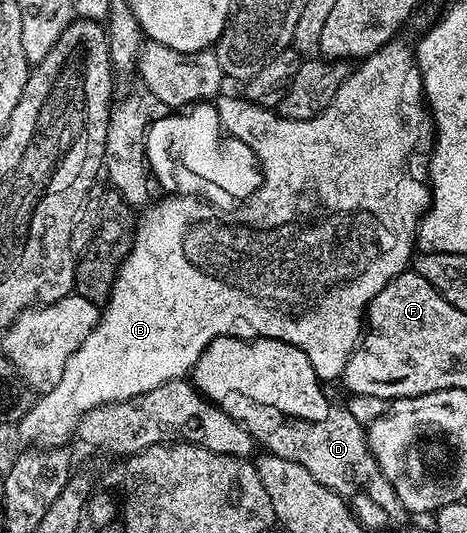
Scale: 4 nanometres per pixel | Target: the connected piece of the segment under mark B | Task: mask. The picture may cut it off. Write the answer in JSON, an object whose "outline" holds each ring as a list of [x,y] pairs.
{"outline":[[[395,40],[384,44],[375,54],[361,59],[351,69],[348,80],[340,84],[340,92],[336,92],[332,104],[328,104],[324,112],[308,120],[288,120],[273,109],[247,102],[242,96],[219,97],[216,106],[230,106],[230,118],[234,118],[234,122],[242,122],[242,138],[246,138],[246,142],[250,143],[254,150],[258,150],[258,154],[262,154],[262,162],[266,162],[266,178],[270,178],[270,186],[266,186],[266,190],[262,190],[262,194],[257,194],[254,198],[254,210],[250,210],[250,222],[242,222],[242,226],[234,226],[234,222],[230,222],[230,226],[226,226],[226,222],[214,222],[209,206],[199,206],[197,201],[177,196],[163,197],[143,213],[147,214],[139,220],[138,226],[136,225],[133,231],[134,243],[124,264],[118,269],[110,298],[101,311],[96,328],[88,332],[84,344],[80,344],[80,348],[76,348],[76,352],[72,352],[72,356],[68,358],[68,364],[64,366],[64,376],[60,376],[60,384],[56,384],[56,388],[41,395],[31,405],[29,412],[16,424],[18,438],[30,445],[27,447],[65,447],[66,441],[75,437],[78,422],[90,409],[110,403],[126,402],[132,397],[138,397],[154,388],[159,388],[165,382],[185,379],[193,371],[196,360],[200,360],[204,348],[208,348],[208,344],[212,344],[212,340],[220,336],[248,339],[271,338],[287,342],[300,348],[304,356],[312,360],[312,368],[323,383],[330,384],[333,378],[334,381],[341,379],[344,364],[348,362],[348,356],[358,345],[364,333],[366,307],[376,296],[376,292],[380,292],[380,288],[388,284],[388,280],[400,276],[411,265],[416,254],[418,219],[430,209],[432,201],[429,185],[423,179],[421,182],[410,167],[414,153],[421,146],[429,147],[432,142],[432,119],[426,105],[426,95],[422,92],[418,59],[411,47],[409,50],[402,40]]]}

